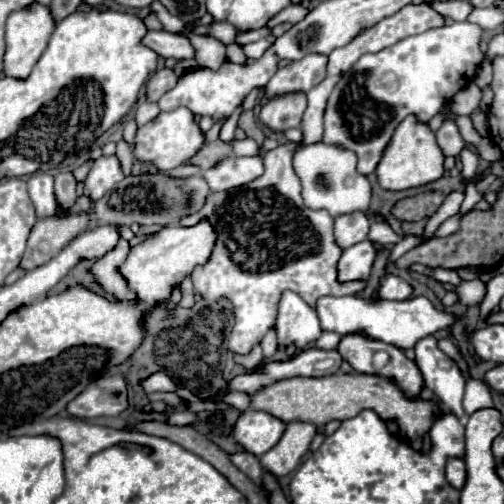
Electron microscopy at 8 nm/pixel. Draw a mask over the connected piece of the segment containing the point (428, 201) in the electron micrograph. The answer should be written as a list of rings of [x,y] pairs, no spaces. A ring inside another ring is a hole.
[[[426,191],[414,197],[404,197],[394,203],[392,215],[400,221],[420,221],[424,217],[432,217],[444,199],[446,195],[442,191]]]

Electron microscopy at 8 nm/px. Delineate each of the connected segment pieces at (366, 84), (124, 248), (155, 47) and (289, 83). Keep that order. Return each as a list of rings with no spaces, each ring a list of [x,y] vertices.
[[[462,21],[462,23],[444,25],[440,29],[430,29],[426,33],[406,37],[406,39],[398,41],[396,45],[386,47],[378,53],[362,55],[352,65],[352,69],[342,75],[342,79],[338,81],[338,85],[334,87],[334,91],[328,99],[322,141],[324,143],[340,143],[342,147],[354,151],[358,155],[358,171],[362,175],[370,175],[376,169],[376,165],[382,157],[382,151],[384,151],[386,143],[390,141],[396,125],[404,117],[416,115],[420,121],[428,123],[444,105],[450,103],[450,99],[464,85],[468,85],[472,81],[478,65],[484,59],[484,53],[480,51],[482,33],[484,31],[480,25],[470,23],[470,21]]]
[[[120,239],[118,245],[108,255],[104,255],[102,259],[98,259],[92,265],[92,273],[96,275],[98,283],[106,289],[106,293],[110,293],[116,299],[134,299],[136,297],[134,291],[124,283],[124,277],[118,273],[118,267],[126,259],[128,251],[130,251],[128,241]]]
[[[148,31],[142,39],[142,43],[146,47],[150,47],[152,51],[156,51],[160,57],[168,59],[192,59],[194,57],[194,49],[188,41],[188,37],[184,35],[174,35],[168,31]]]
[[[306,55],[300,61],[292,61],[288,67],[278,69],[278,73],[264,87],[262,105],[278,95],[288,93],[308,93],[312,87],[322,83],[326,77],[326,57]]]

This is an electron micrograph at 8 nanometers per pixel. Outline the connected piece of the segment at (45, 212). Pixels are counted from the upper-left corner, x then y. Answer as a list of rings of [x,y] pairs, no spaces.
[[[36,173],[28,179],[28,193],[36,207],[36,217],[54,217],[58,211],[56,199],[54,199],[54,177],[46,173]]]

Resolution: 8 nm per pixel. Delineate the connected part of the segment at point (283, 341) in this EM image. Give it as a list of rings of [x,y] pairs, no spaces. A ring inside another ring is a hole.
[[[294,291],[282,293],[276,317],[276,331],[280,347],[288,347],[290,343],[294,343],[300,349],[312,345],[322,333],[316,311]]]

